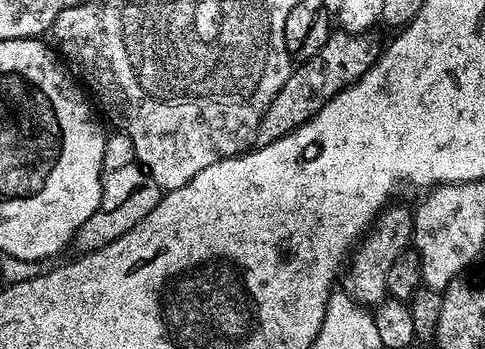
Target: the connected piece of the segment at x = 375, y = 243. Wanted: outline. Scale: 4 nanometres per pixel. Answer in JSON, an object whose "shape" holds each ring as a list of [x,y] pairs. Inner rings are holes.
{"shape":[[[395,205],[386,208],[372,228],[364,234],[363,242],[348,266],[349,278],[346,279],[345,285],[343,281],[344,290],[349,297],[366,307],[376,307],[389,297],[387,275],[391,275],[395,259],[399,259],[401,254],[410,248],[413,240],[413,213],[401,205]]]}

